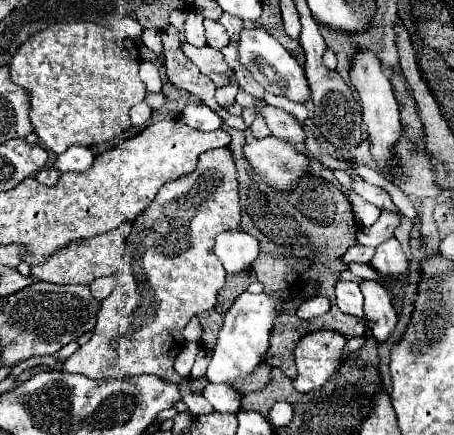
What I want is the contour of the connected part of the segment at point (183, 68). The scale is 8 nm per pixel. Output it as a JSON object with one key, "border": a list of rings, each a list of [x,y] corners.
{"border":[[[169,24],[165,30],[163,30],[163,46],[165,46],[165,68],[167,68],[167,76],[169,80],[187,90],[187,92],[193,92],[199,100],[203,100],[211,110],[215,110],[219,116],[223,116],[223,122],[229,126],[229,128],[235,128],[235,130],[245,130],[245,122],[243,118],[239,116],[231,116],[229,112],[223,112],[223,108],[215,102],[215,90],[217,86],[213,84],[211,78],[207,78],[205,74],[201,74],[197,70],[197,66],[183,56],[183,52],[179,50],[179,32]]]}

